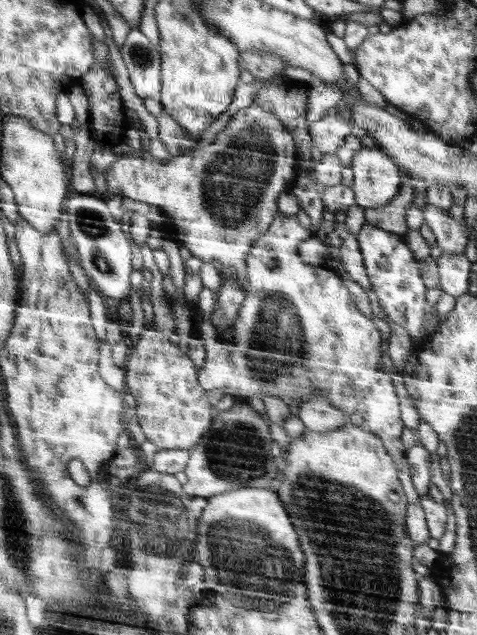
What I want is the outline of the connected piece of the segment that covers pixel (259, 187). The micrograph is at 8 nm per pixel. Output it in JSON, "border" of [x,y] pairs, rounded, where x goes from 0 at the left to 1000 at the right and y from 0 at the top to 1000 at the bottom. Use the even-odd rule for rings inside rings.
{"border":[[[526,165],[493,178],[474,203],[459,206],[444,225],[409,235],[398,244],[367,246],[354,254],[338,254],[314,239],[300,247],[262,246],[249,249],[218,274],[237,307],[258,306],[335,328],[350,342],[348,359],[356,362],[356,373],[371,380],[377,391],[390,386],[426,413],[444,414],[457,430],[472,420],[491,420],[499,427],[501,446],[468,443],[457,458],[451,493],[442,498],[449,523],[453,518],[465,521],[486,515],[499,501],[499,490],[518,461],[518,405],[535,380],[558,367],[583,339],[585,306],[610,301],[614,294],[627,268],[623,238],[623,220],[600,195],[574,178]]]}

